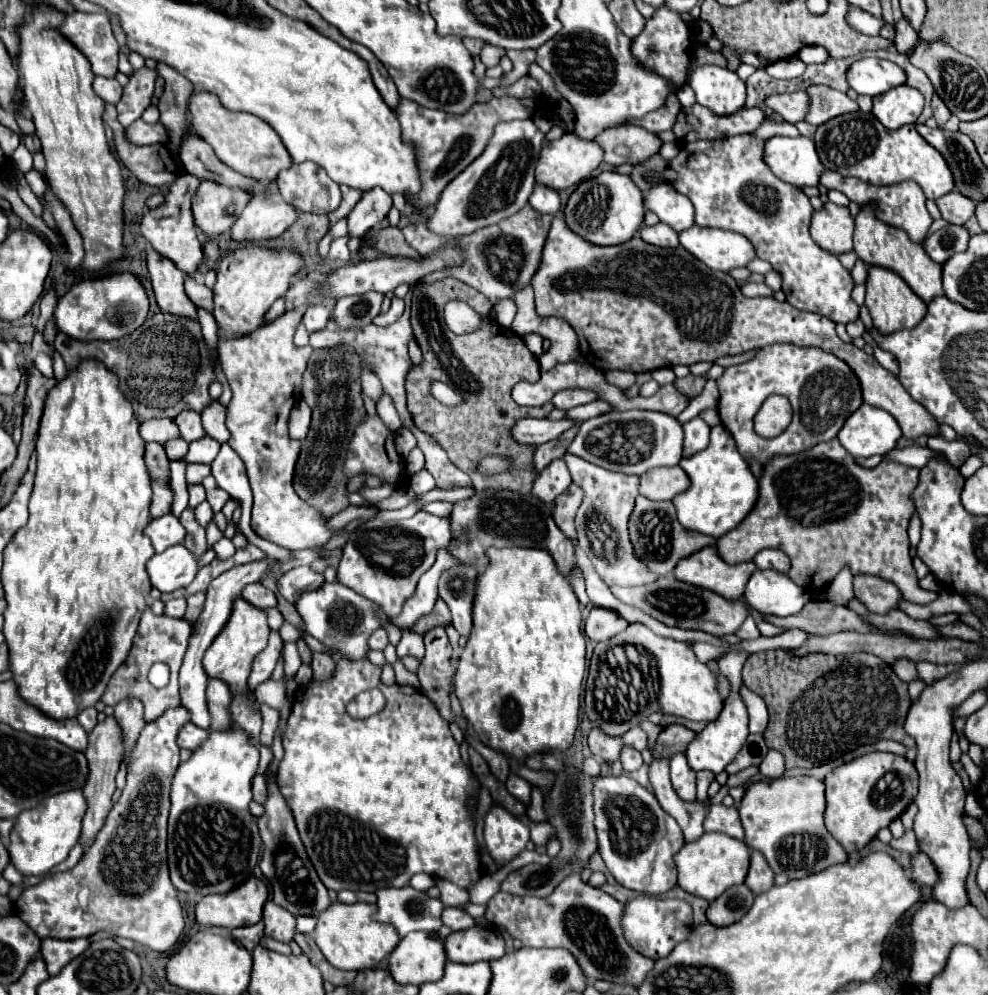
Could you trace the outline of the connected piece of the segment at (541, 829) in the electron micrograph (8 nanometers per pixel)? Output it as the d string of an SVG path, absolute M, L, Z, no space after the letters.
M522 815L522 817L518 817L518 819L520 819L524 825L530 827L530 837L532 837L532 841L536 843L536 847L546 845L546 843L548 843L548 837L554 835L554 829L552 829L550 823L546 823L546 821L542 821L542 823L530 821L528 815Z

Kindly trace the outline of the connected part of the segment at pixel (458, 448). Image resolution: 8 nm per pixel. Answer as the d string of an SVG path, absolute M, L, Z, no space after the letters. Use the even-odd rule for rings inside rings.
M444 279L432 285L420 285L416 287L412 295L412 327L416 341L424 355L424 365L412 367L408 373L408 411L414 417L414 423L418 429L430 433L448 453L450 461L460 467L464 473L470 475L472 487L476 491L480 489L512 489L514 493L526 495L532 489L532 481L536 473L532 471L532 453L534 447L530 445L518 445L510 437L510 427L514 421L522 417L546 417L554 405L546 403L544 407L522 407L514 403L510 397L512 387L518 381L530 381L536 383L540 379L540 365L538 359L528 351L522 337L514 335L510 331L510 337L494 337L494 335L506 335L508 331L502 329L498 323L482 323L482 327L474 333L466 335L454 335L446 325L440 321L440 305L446 305L452 299L466 301L478 311L480 315L486 315L492 309L492 303L472 289L470 285L464 285L456 279ZM430 381L442 381L450 387L454 387L462 397L462 407L442 407L430 393L428 383ZM486 455L508 455L514 459L514 469L510 473L482 479L476 475L476 465Z

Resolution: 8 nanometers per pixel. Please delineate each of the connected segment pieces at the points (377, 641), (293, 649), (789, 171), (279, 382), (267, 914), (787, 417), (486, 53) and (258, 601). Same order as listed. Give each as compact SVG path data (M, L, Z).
M376 629L370 637L370 649L376 649L376 651L384 651L384 647L388 645L388 635L384 629Z
M284 642L282 657L284 660L284 675L287 678L293 678L302 665L295 642Z
M770 137L764 141L764 163L786 183L818 185L824 165L808 137Z
M306 307L286 311L276 321L264 325L262 329L248 333L246 337L232 337L232 341L220 341L220 349L218 349L224 375L232 389L232 399L228 403L228 421L226 421L226 427L230 431L228 445L242 457L248 479L250 479L250 487L254 493L252 529L262 539L268 539L290 551L312 549L316 545L328 543L334 535L338 535L338 531L332 531L328 527L328 517L320 517L320 513L316 513L316 509L312 509L306 501L302 501L292 489L292 477L294 477L294 465L296 465L298 451L300 451L300 441L292 441L288 437L286 423L288 423L288 415L290 415L294 403L300 399L302 373L304 373L306 363L312 353L310 345L296 347L292 341L296 327L302 321L304 311L306 311Z
M268 899L264 903L262 921L266 925L266 929L264 929L266 937L288 943L296 933L296 917L292 917L292 913L288 913L288 909L276 905L272 899Z
M769 396L754 417L754 430L765 438L773 438L782 433L790 424L793 409L786 397Z
M486 45L486 47L480 51L480 61L490 69L490 67L498 65L498 61L500 61L502 55L504 55L504 49L494 47L494 45Z
M260 581L258 583L250 583L242 589L242 595L248 603L260 607L260 609L268 609L268 607L276 607L276 593L270 591L268 587L264 587Z

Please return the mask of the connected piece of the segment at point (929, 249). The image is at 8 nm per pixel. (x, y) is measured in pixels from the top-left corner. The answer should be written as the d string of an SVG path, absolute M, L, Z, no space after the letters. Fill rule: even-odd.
M946 225L924 241L924 249L936 263L944 263L952 255L962 253L968 247L968 241L970 231L964 225Z

